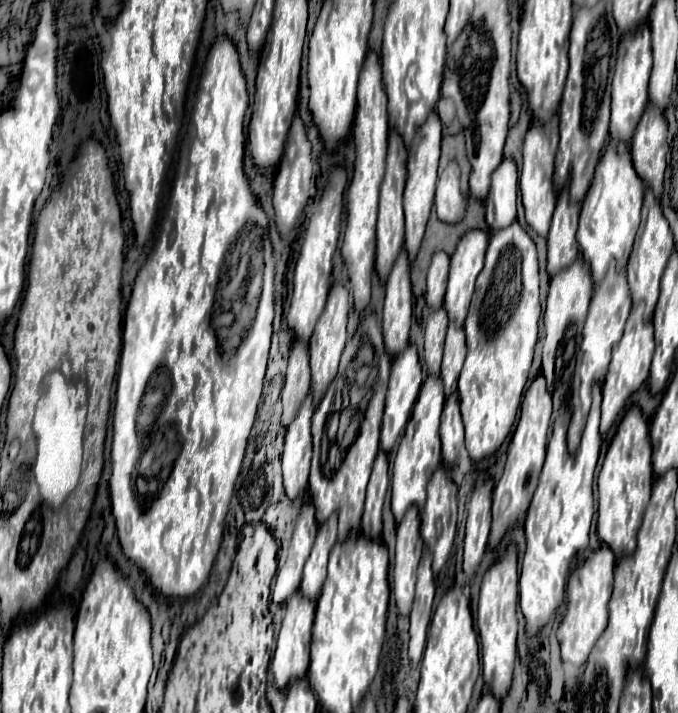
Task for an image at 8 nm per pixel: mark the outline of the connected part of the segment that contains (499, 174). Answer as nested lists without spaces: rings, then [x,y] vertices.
[[[505,157],[491,177],[489,195],[485,199],[489,229],[511,225],[517,215],[517,167],[511,157]]]

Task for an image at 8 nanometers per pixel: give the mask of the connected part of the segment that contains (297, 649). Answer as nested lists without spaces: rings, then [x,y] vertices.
[[[299,591],[291,595],[285,603],[285,615],[281,621],[275,653],[273,653],[273,675],[275,675],[275,685],[279,689],[287,689],[289,681],[293,677],[301,677],[301,673],[307,673],[309,667],[309,643],[311,643],[311,627],[313,627],[313,617],[315,617],[315,607],[317,603],[313,599],[303,597]]]

